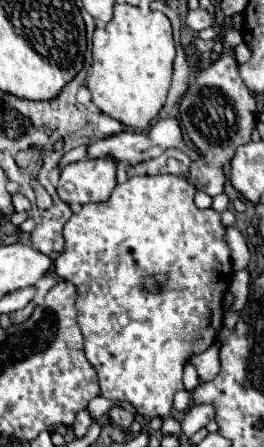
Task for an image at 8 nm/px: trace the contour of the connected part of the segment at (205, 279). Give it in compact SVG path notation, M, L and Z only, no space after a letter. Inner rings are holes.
M154 175L154 177L130 177L126 183L116 185L116 189L112 191L110 199L106 203L88 203L82 205L82 209L78 213L72 215L72 219L64 225L64 239L66 239L66 249L64 253L56 259L56 273L66 279L72 281L78 289L78 299L76 299L76 311L78 311L78 325L82 329L84 335L84 351L88 361L94 365L100 385L102 385L102 397L106 399L116 399L116 401L126 401L132 403L138 413L142 417L154 419L154 417L168 417L172 411L172 399L174 393L184 389L182 385L182 373L184 373L184 365L190 361L190 357L206 351L218 337L224 319L224 309L222 309L222 299L224 293L230 285L230 279L234 275L232 269L232 259L230 259L230 247L224 239L226 235L226 227L222 227L220 221L220 213L216 209L198 209L194 205L194 185L190 181L186 181L186 177L178 177L178 175ZM126 311L130 317L124 319L126 323L118 323L118 315Z

